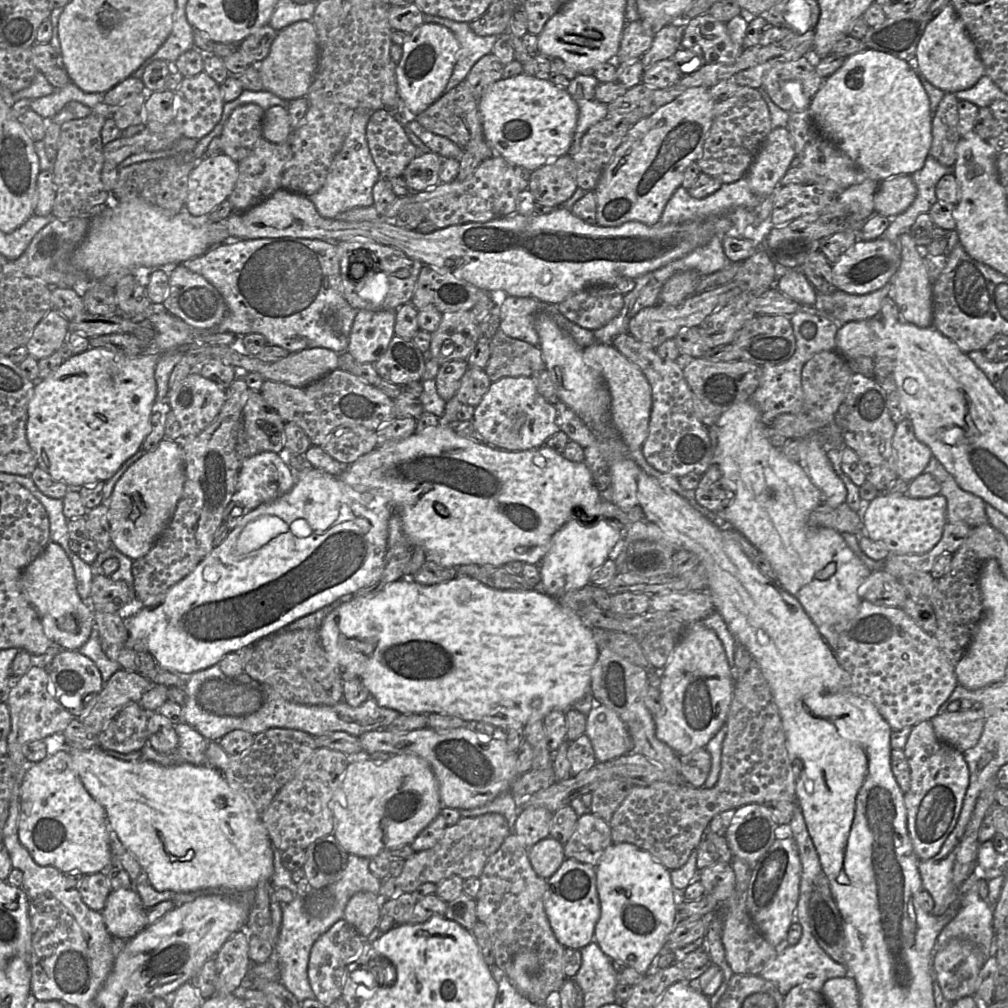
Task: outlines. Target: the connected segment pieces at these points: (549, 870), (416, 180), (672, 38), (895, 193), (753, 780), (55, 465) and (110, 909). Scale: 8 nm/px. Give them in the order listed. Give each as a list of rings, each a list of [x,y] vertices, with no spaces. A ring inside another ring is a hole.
[[[550,836],[527,849],[528,858],[535,873],[547,880],[566,859],[564,845]]]
[[[432,151],[420,153],[406,167],[402,178],[413,192],[422,192],[439,183],[439,171],[443,159]]]
[[[683,22],[665,25],[657,31],[650,49],[641,57],[644,68],[647,69],[661,60],[673,57],[681,47],[683,34]]]
[[[897,175],[880,182],[874,196],[875,213],[893,218],[913,203],[917,195],[911,175]]]
[[[754,659],[743,676],[735,677],[733,697],[725,725],[727,733],[722,744],[721,770],[715,786],[695,788],[663,781],[656,781],[648,786],[633,786],[608,822],[613,843],[633,844],[649,852],[668,870],[675,870],[686,863],[689,855],[705,838],[708,825],[716,814],[732,813],[735,809],[751,803],[764,804],[773,800],[796,802],[794,764],[786,747],[782,719],[769,684]]]
[[[90,347],[86,351],[64,360],[61,366],[34,386],[28,404],[26,423],[27,441],[33,450],[38,467],[51,477],[79,489],[106,482],[142,447],[148,426],[155,411],[157,385],[154,371],[159,352],[147,347],[139,356],[129,357],[106,348]]]
[[[134,886],[112,890],[101,913],[114,938],[129,940],[148,926],[147,909]]]

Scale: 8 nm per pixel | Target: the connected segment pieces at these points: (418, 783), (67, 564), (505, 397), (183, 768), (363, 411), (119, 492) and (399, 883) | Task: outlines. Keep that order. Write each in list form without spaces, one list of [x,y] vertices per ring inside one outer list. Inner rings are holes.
[[[366,752],[350,758],[330,808],[334,816],[333,835],[348,854],[370,859],[383,850],[410,844],[441,812],[442,803],[436,777],[429,764],[416,755],[394,755],[385,762],[375,762]]]
[[[50,541],[41,554],[23,569],[20,588],[25,599],[36,610],[52,644],[68,651],[77,651],[87,642],[94,625],[94,611],[79,596],[73,565],[59,544]]]
[[[503,377],[491,382],[488,391],[475,407],[473,424],[485,444],[509,451],[523,451],[544,446],[546,441],[560,431],[556,422],[554,404],[548,402],[537,390],[531,377]]]
[[[100,747],[89,750],[68,748],[74,768],[91,797],[105,810],[109,828],[113,830],[126,850],[136,859],[142,868],[142,873],[148,877],[149,883],[157,891],[172,890],[189,892],[202,888],[223,888],[226,890],[255,889],[260,881],[270,880],[273,874],[274,846],[262,821],[262,813],[258,812],[249,796],[242,788],[232,788],[225,777],[208,764],[193,765],[183,763],[174,766],[163,766],[154,761],[139,760],[127,762],[113,758]]]
[[[337,368],[305,387],[265,380],[260,389],[264,400],[286,423],[300,426],[313,446],[321,446],[338,429],[360,425],[378,430],[396,418],[394,401],[377,387]]]
[[[163,439],[154,450],[133,463],[117,481],[107,501],[112,545],[133,561],[145,556],[171,521],[184,482],[181,441]]]
[[[498,813],[461,817],[454,825],[446,827],[443,837],[433,847],[415,852],[407,858],[399,876],[388,876],[382,880],[380,900],[387,901],[403,893],[413,893],[423,883],[439,884],[451,876],[459,876],[463,880],[479,878],[489,857],[511,833],[507,820]]]

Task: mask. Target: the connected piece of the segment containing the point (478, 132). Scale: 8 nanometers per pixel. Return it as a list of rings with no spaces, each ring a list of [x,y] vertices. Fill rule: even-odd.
[[[466,80],[460,82],[449,92],[443,93],[432,105],[418,114],[415,120],[426,130],[448,138],[463,151],[473,152],[477,157],[480,157],[480,161],[494,155],[483,136],[478,100]]]

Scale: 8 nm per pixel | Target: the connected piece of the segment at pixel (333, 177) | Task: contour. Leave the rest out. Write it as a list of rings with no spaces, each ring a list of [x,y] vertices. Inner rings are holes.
[[[354,111],[351,117],[350,130],[341,150],[332,162],[324,185],[318,192],[309,197],[319,215],[323,218],[336,218],[340,213],[352,208],[373,205],[373,186],[381,175],[368,147],[366,128],[374,111]]]

